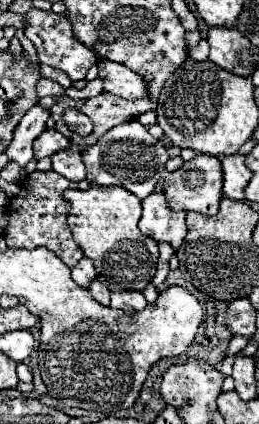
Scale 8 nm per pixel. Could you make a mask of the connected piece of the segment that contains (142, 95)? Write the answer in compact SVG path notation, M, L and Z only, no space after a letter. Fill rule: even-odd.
M100 61L98 63L98 77L104 77L104 91L114 93L124 99L150 99L148 81L138 75L136 71L128 69L126 65L114 61Z

